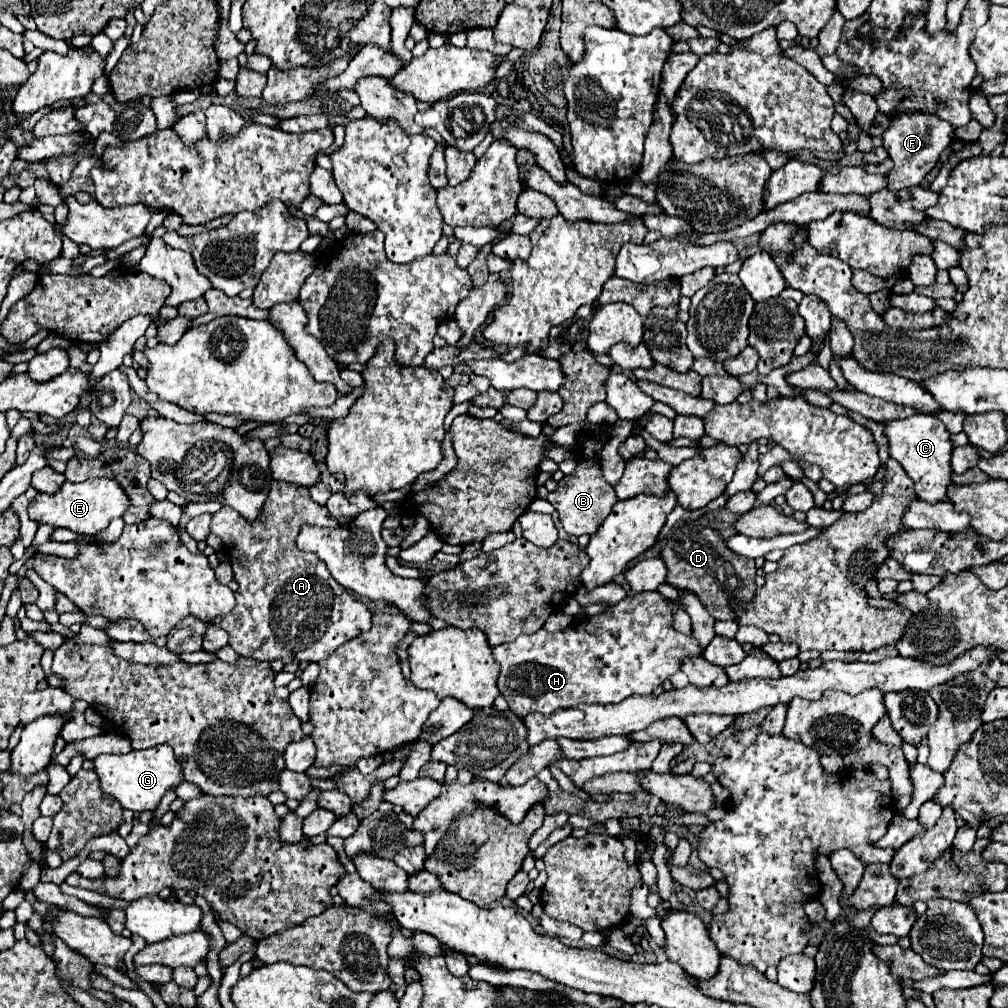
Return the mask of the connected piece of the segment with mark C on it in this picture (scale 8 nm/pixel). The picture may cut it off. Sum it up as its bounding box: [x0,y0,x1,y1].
[884,414,952,504]

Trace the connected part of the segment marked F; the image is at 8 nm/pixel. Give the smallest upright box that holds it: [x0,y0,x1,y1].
[882,112,954,190]

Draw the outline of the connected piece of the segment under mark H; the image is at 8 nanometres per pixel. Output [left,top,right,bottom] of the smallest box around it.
[492,592,702,718]

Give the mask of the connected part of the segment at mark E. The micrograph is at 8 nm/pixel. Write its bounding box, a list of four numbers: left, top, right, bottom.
[28,478,128,536]

